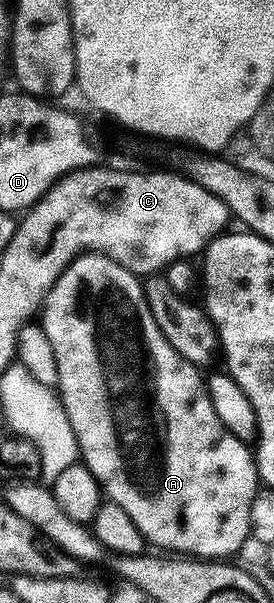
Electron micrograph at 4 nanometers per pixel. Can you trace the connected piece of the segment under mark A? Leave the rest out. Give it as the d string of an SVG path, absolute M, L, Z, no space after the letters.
M85 253L78 256L60 274L56 284L44 298L43 315L42 326L46 337L50 337L50 345L54 349L60 402L66 409L66 417L70 417L70 429L74 429L74 437L80 446L79 458L100 483L103 494L111 502L122 505L122 509L126 509L130 521L134 521L134 525L138 525L145 540L151 546L152 543L156 546L153 548L163 549L168 553L179 553L184 557L199 557L213 561L232 557L232 554L244 542L249 542L252 533L250 505L254 505L254 497L258 490L256 456L249 444L234 437L234 433L230 433L230 429L226 429L226 425L222 425L222 421L218 421L218 413L214 413L214 405L208 396L205 376L203 374L200 376L201 368L195 363L186 361L186 357L182 357L182 353L178 353L178 349L174 349L174 345L170 345L170 341L166 341L162 329L158 329L158 321L154 321L154 317L150 313L150 305L144 296L141 280L105 255Z

